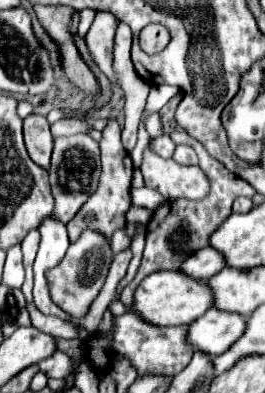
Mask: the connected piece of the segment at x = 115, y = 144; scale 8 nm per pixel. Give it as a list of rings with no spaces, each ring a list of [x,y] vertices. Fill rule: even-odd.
[[[109,120],[109,124],[103,130],[103,138],[101,138],[99,146],[101,146],[101,164],[103,164],[99,186],[97,186],[97,192],[87,200],[87,204],[83,204],[83,208],[67,224],[67,232],[69,232],[71,242],[75,242],[77,236],[85,228],[99,230],[105,236],[111,236],[117,228],[125,228],[125,212],[131,206],[129,192],[131,192],[133,162],[129,158],[129,152],[121,144],[121,128],[119,128],[117,120]]]

